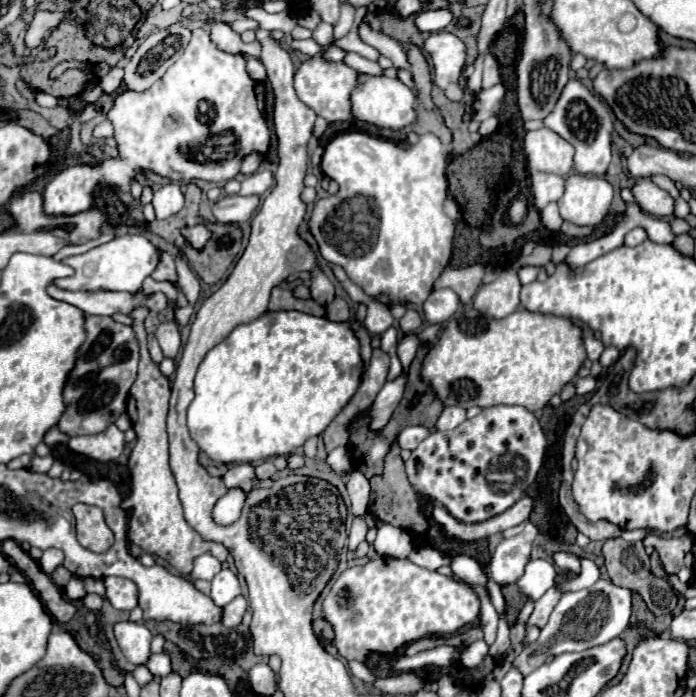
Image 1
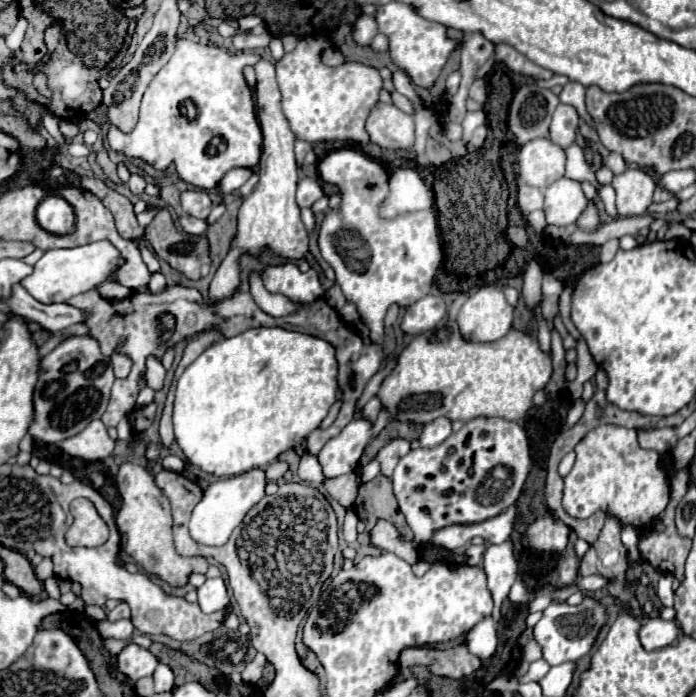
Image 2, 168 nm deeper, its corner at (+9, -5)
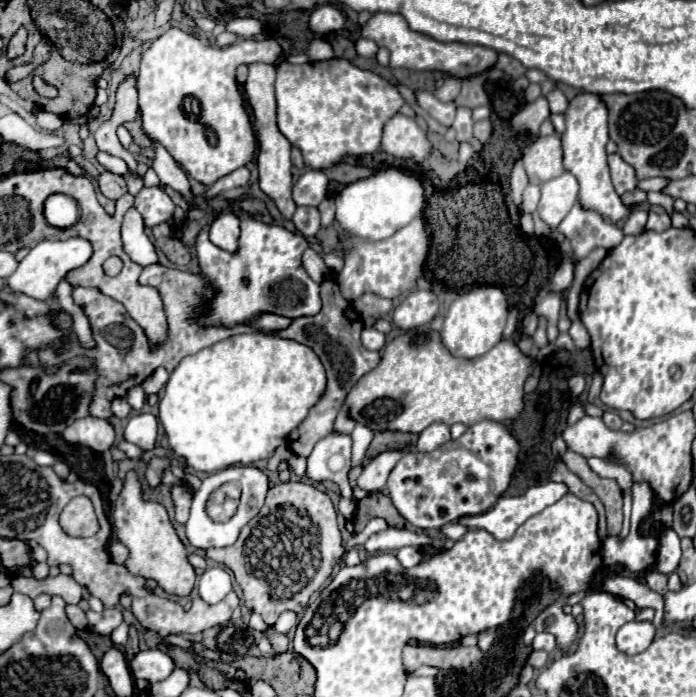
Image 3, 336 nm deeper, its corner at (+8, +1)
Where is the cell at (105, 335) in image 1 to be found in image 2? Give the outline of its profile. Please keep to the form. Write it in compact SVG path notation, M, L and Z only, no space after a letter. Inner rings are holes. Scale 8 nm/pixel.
M71 337L61 341L39 363L39 379L33 395L33 423L29 435L43 443L59 443L83 431L93 419L101 419L107 409L111 385L115 381L109 357L99 349L99 343L91 337ZM91 385L97 391L91 391Z

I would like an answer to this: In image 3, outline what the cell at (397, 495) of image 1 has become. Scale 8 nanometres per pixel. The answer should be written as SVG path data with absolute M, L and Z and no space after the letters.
M384 491L368 493L368 497L358 501L356 517L354 517L354 529L362 531L372 517L384 517L392 527L410 529L410 523L404 521L404 517L398 513L398 509L392 505L392 499Z

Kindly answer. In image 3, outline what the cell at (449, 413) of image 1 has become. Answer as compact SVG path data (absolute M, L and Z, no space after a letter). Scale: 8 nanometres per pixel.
M432 423L420 433L420 439L416 443L418 451L432 451L440 447L444 441L450 441L450 427L444 423Z

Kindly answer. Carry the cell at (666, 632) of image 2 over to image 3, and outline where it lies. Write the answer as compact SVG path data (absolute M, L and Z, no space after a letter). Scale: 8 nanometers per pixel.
M630 621L620 627L616 635L616 645L628 655L642 653L650 647L656 637L656 625L652 621Z

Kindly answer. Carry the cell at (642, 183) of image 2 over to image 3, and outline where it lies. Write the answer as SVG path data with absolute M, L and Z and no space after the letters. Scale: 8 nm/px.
M618 153L608 155L608 165L610 165L612 183L614 183L614 189L618 195L624 195L638 187L638 175L636 175L634 167L628 165Z

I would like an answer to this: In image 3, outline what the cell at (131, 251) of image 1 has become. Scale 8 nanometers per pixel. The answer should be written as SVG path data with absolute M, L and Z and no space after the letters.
M70 237L66 241L42 241L30 249L30 253L20 261L18 269L6 279L6 283L16 293L24 293L40 301L48 301L54 297L58 283L64 281L70 271L80 269L84 263L88 263L92 253L94 249L90 241L80 239L80 237Z

